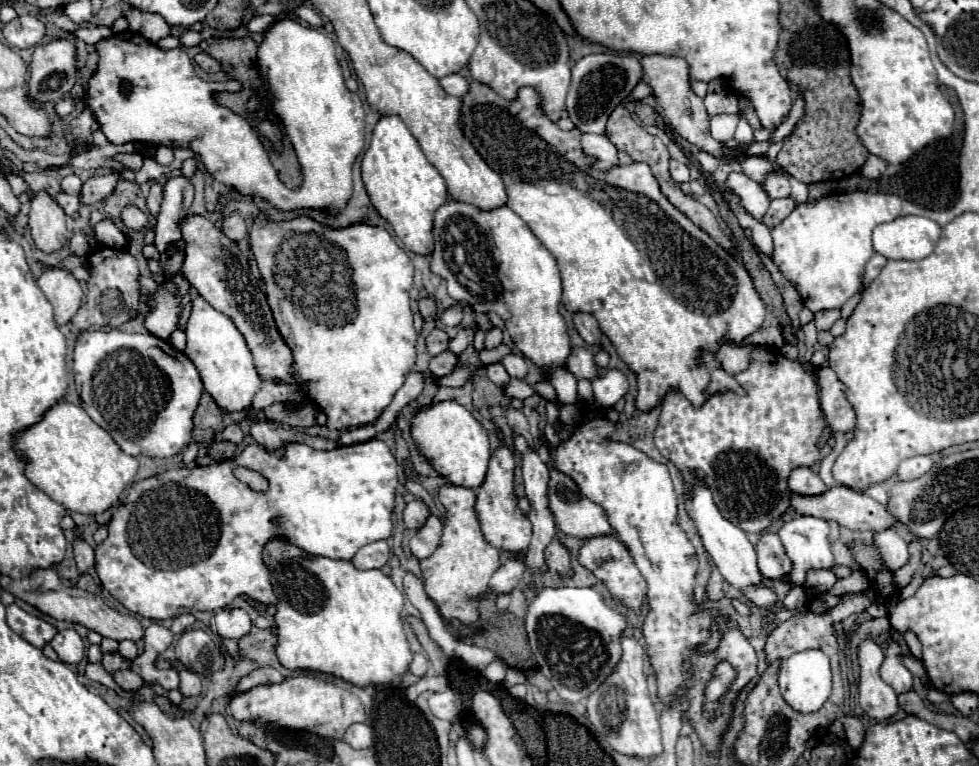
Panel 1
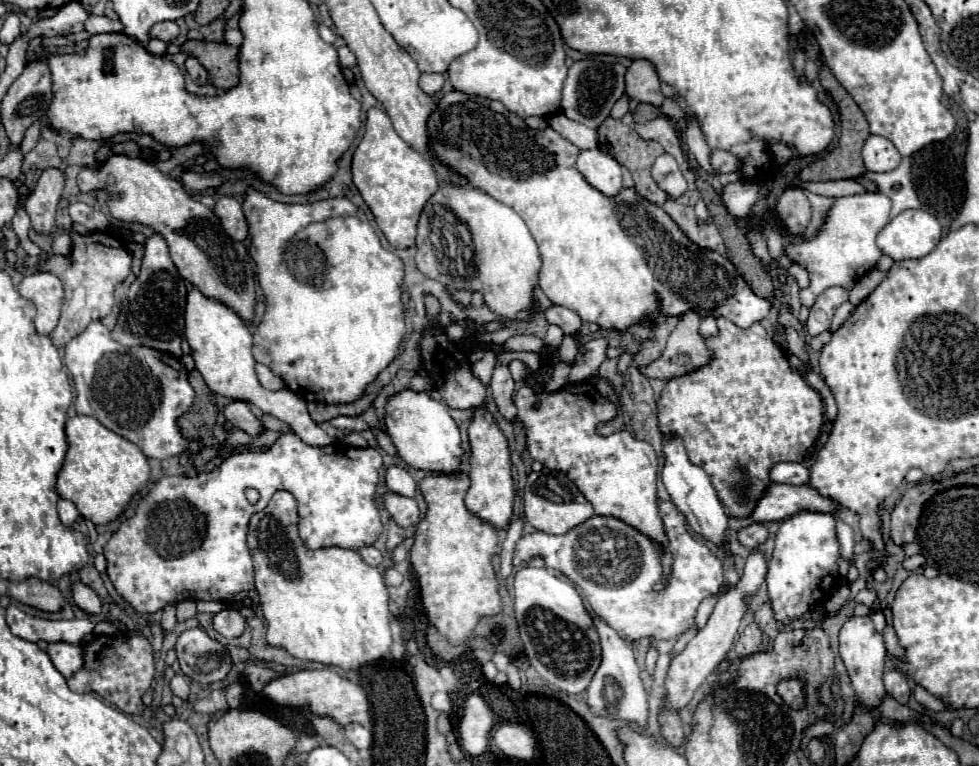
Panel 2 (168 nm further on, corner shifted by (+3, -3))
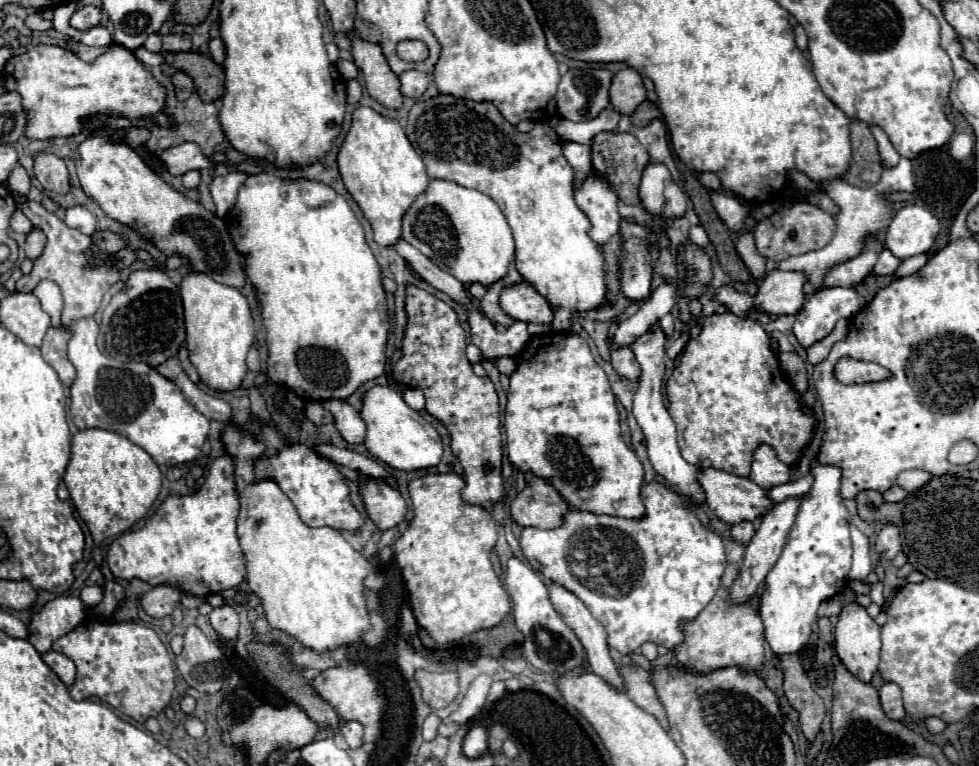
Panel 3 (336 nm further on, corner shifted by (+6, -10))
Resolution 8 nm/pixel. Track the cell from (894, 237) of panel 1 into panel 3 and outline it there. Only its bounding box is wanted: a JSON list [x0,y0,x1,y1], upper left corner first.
[884,206,940,260]

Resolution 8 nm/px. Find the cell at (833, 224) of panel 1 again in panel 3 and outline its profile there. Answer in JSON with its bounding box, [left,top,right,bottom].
[822,236,884,288]

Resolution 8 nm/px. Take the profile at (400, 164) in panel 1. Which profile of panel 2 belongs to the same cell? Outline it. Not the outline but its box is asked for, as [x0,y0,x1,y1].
[351,107,439,249]

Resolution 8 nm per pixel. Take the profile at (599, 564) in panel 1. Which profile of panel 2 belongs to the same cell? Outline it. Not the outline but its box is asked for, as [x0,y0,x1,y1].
[513,499,723,643]

